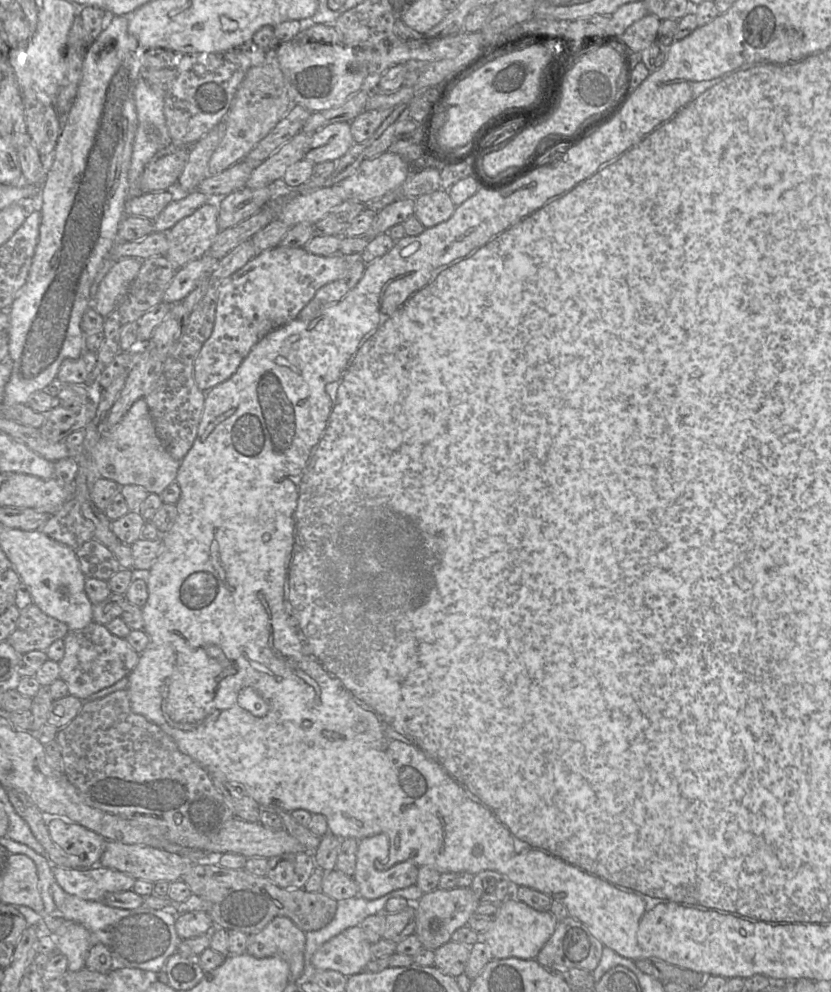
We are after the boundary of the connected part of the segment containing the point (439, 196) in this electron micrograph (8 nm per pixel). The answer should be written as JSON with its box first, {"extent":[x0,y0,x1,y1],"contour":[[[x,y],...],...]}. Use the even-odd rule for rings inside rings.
{"extent":[414,188,455,228],"contour":[[[440,188],[415,199],[414,215],[429,228],[448,220],[455,208],[448,191]]]}

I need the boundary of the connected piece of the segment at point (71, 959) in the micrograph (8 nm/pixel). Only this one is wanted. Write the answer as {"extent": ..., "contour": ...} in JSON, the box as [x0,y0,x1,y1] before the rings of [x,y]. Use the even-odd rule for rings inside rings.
{"extent":[52,921,93,971],"contour":[[[74,921],[64,923],[52,934],[56,941],[56,950],[67,957],[68,970],[80,971],[85,967],[93,937],[88,929]]]}

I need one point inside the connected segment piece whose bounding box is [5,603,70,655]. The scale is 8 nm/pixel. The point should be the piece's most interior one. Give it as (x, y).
(35, 630)

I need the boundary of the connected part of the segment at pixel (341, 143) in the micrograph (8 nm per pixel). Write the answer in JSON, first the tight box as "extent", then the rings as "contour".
{"extent":[304,122,354,164],"contour":[[[350,122],[330,124],[312,134],[312,141],[304,159],[319,164],[336,161],[354,144]]]}

